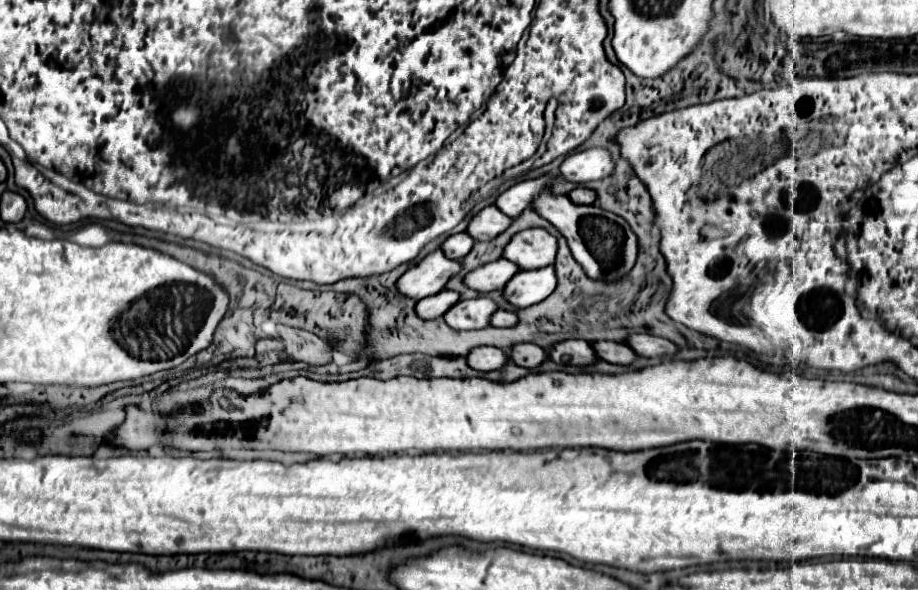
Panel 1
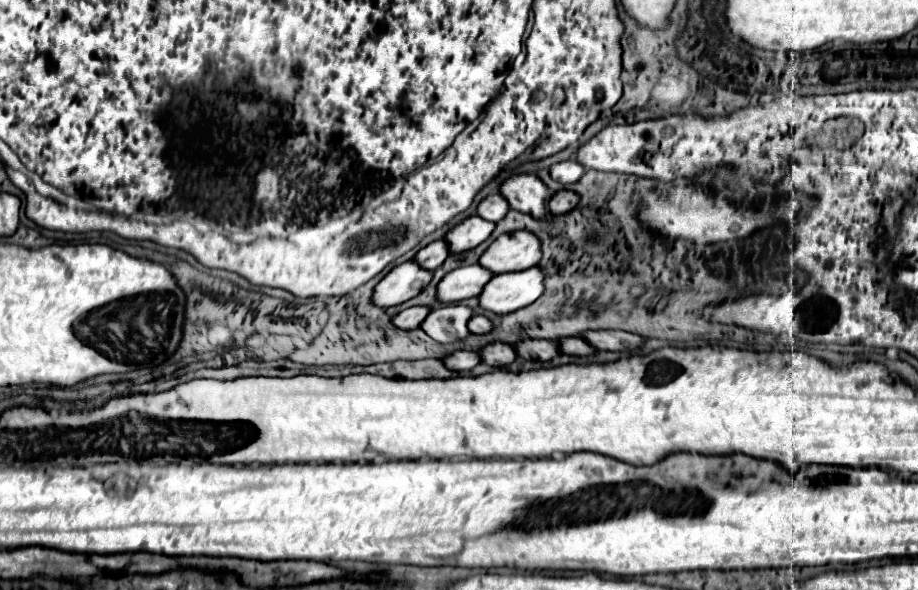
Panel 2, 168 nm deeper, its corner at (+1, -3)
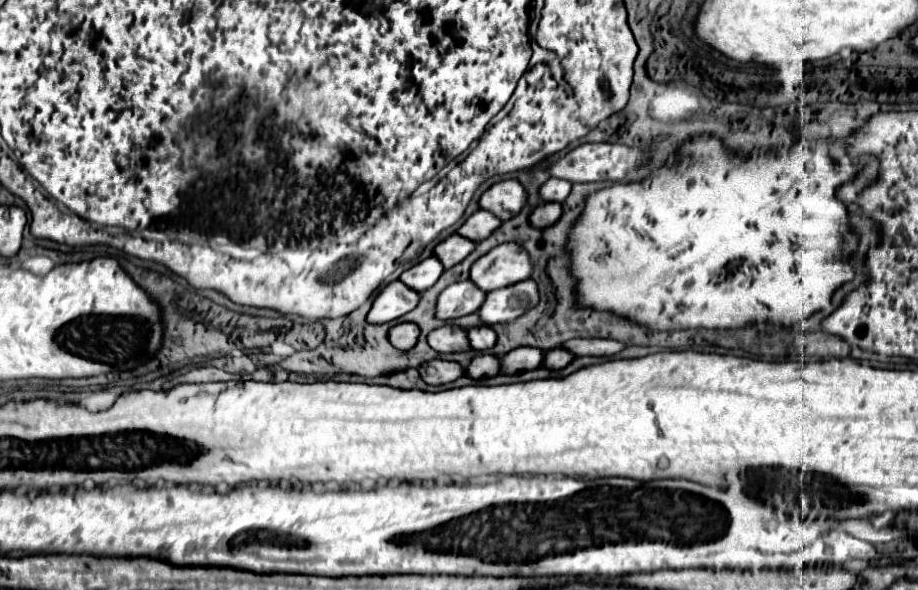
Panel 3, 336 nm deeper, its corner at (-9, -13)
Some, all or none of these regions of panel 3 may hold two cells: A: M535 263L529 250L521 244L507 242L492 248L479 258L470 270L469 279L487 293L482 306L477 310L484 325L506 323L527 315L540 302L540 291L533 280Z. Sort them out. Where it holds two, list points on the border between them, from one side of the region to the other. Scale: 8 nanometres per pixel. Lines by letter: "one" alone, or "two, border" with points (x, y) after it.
A: two, border (532, 277), (521, 279), (487, 293)

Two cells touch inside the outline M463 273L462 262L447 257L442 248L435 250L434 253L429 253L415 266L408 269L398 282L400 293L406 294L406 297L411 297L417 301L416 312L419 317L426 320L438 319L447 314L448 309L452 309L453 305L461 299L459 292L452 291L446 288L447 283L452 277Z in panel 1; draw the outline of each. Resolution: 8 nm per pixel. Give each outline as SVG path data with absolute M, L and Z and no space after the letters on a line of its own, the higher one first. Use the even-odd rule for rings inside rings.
M442 248L408 269L398 282L400 293L415 301L437 295L452 277L463 273L462 262L447 257Z
M443 288L437 295L417 301L416 312L419 317L426 320L438 319L438 317L447 314L447 310L452 309L460 299L459 292Z

